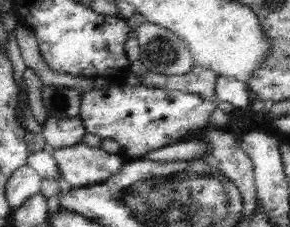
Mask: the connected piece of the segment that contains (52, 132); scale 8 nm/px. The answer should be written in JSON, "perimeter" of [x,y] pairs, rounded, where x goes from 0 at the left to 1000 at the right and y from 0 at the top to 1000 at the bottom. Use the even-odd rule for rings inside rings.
{"perimeter":[[[162,515],[145,546],[145,590],[162,656],[224,652],[279,626],[297,581],[283,515]]]}

